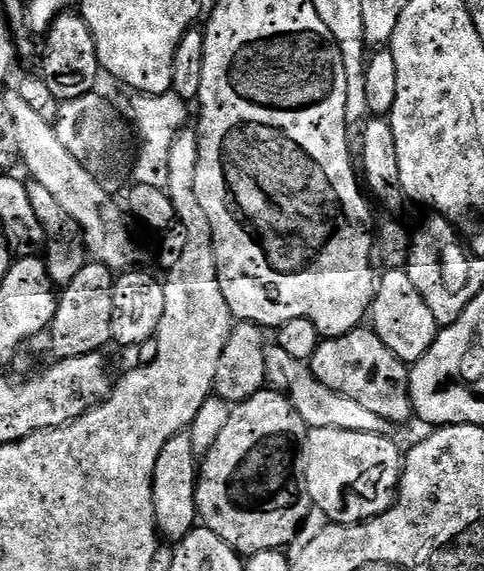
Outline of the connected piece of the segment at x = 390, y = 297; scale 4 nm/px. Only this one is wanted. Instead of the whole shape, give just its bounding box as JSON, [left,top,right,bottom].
[368,269,440,364]

